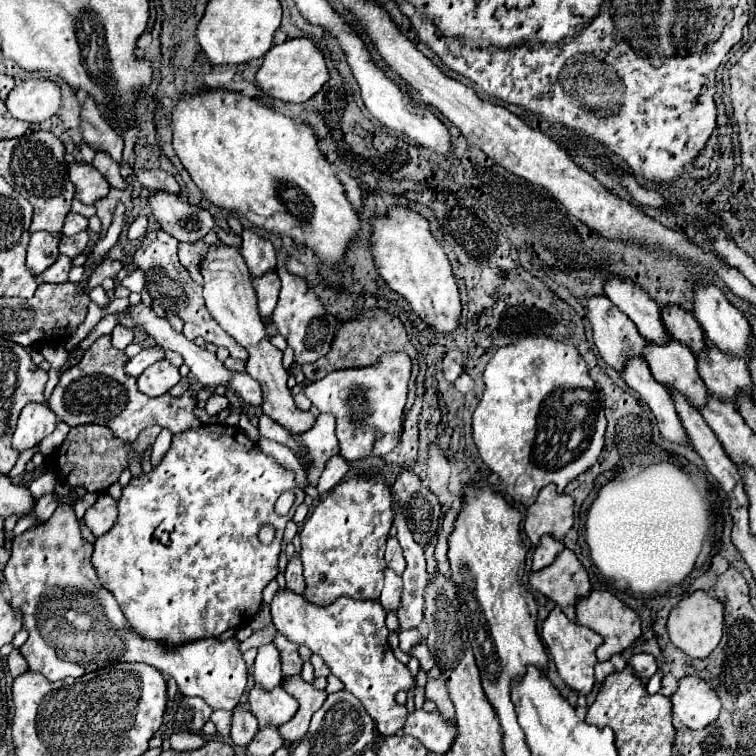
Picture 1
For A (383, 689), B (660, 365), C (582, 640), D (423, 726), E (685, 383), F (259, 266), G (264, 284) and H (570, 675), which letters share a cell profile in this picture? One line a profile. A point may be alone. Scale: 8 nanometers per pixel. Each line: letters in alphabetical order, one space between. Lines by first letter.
A
B E
C H
D
F
G

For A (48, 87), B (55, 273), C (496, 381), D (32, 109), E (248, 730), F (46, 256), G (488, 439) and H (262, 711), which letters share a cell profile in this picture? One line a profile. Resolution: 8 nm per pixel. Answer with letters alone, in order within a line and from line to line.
A D
B
C G
E
F
H

